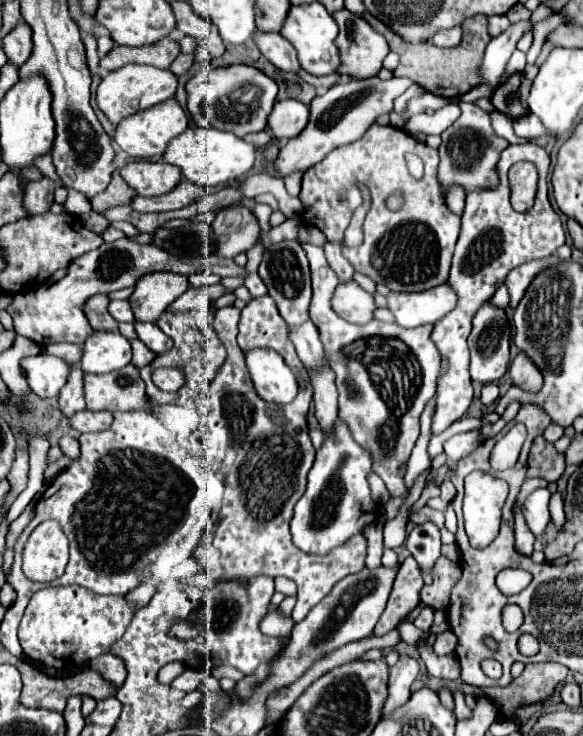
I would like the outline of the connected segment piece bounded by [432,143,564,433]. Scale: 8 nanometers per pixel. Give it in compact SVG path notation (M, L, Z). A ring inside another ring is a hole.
M536 143L512 145L502 153L498 161L500 187L492 191L472 191L466 195L466 209L462 217L460 239L456 243L452 269L448 277L448 283L458 293L458 305L452 313L448 313L436 323L434 333L432 333L432 341L436 343L438 351L450 363L448 373L438 381L438 397L436 397L432 433L440 433L450 423L460 419L468 411L468 405L472 401L472 381L470 381L470 371L468 371L470 353L468 353L466 339L472 331L472 317L476 315L476 311L482 307L482 303L486 303L494 295L494 291L504 283L506 275L514 267L534 261L534 259L548 257L564 243L564 235L562 235L564 229L562 229L560 217L548 201L548 185L546 185L548 167L550 167L550 157ZM518 161L534 163L540 175L536 203L528 213L516 213L510 207L508 169Z

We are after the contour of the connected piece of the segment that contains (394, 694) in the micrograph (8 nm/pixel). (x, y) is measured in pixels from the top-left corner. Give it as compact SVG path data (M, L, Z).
M400 655L400 661L390 669L390 683L388 683L388 701L384 707L384 715L394 711L396 707L404 705L410 699L410 685L418 677L420 665L408 655Z

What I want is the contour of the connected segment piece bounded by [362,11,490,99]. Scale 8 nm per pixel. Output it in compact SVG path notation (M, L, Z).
M368 11L362 13L362 17L380 33L386 37L390 51L396 51L400 55L400 63L394 69L394 77L408 77L414 83L418 83L420 87L424 87L426 91L434 93L434 95L442 95L442 97L458 97L464 95L472 89L472 85L480 85L478 79L478 67L482 67L482 55L486 45L490 43L490 35L488 35L488 17L486 15L474 15L470 19L464 21L462 25L462 41L460 45L452 47L452 49L440 49L436 45L432 45L430 41L426 43L406 43L404 39L400 39L392 29L388 29L384 23L380 23L376 17L372 17Z

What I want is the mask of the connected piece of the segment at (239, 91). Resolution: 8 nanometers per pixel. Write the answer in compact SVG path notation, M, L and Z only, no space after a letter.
M208 63L186 83L186 107L190 117L200 127L214 127L234 135L248 135L266 129L266 119L276 101L278 87L256 67L228 65L210 67Z

